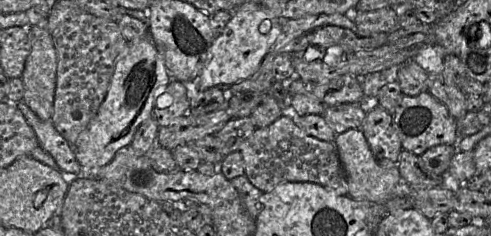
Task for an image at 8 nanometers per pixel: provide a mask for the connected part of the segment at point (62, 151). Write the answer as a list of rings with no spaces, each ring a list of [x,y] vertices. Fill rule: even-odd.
[[[23,101],[16,103],[16,106],[34,130],[39,146],[53,157],[60,171],[67,173],[67,178],[71,177],[70,182],[82,175],[73,146],[55,129],[51,120],[39,119]]]

